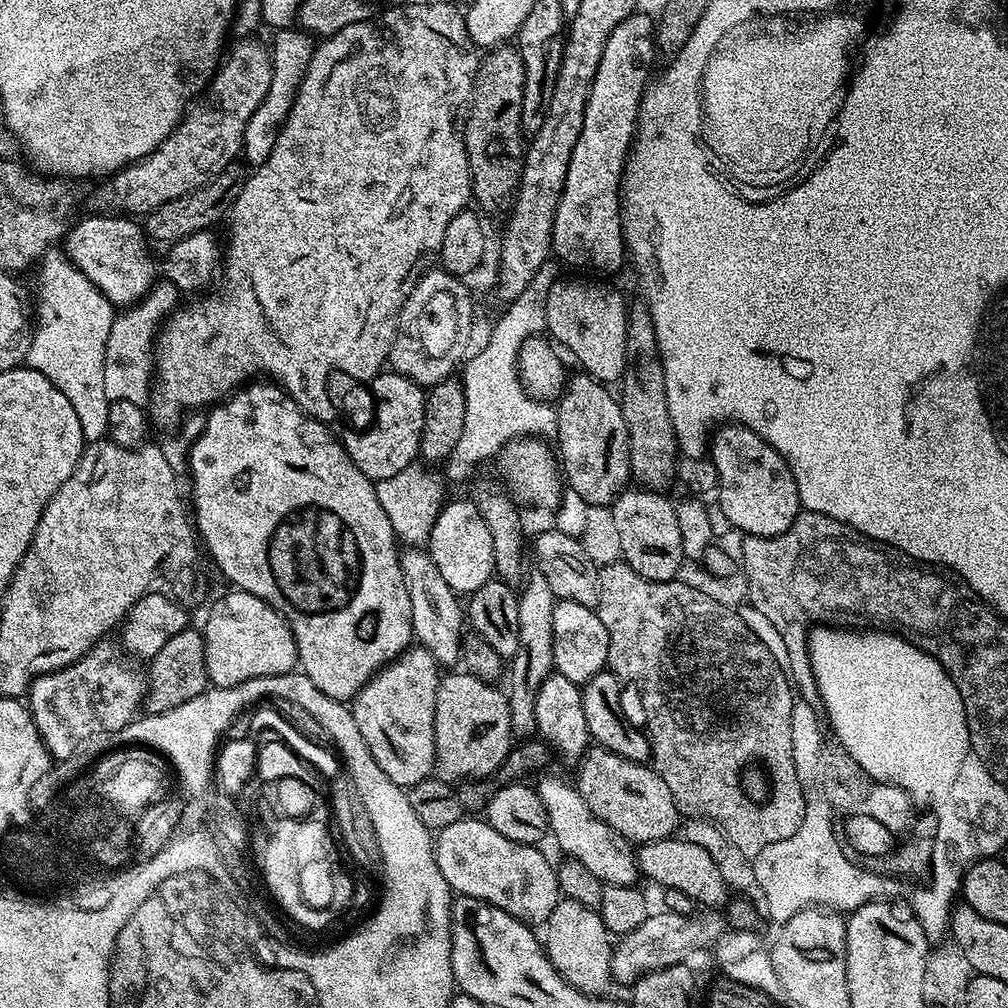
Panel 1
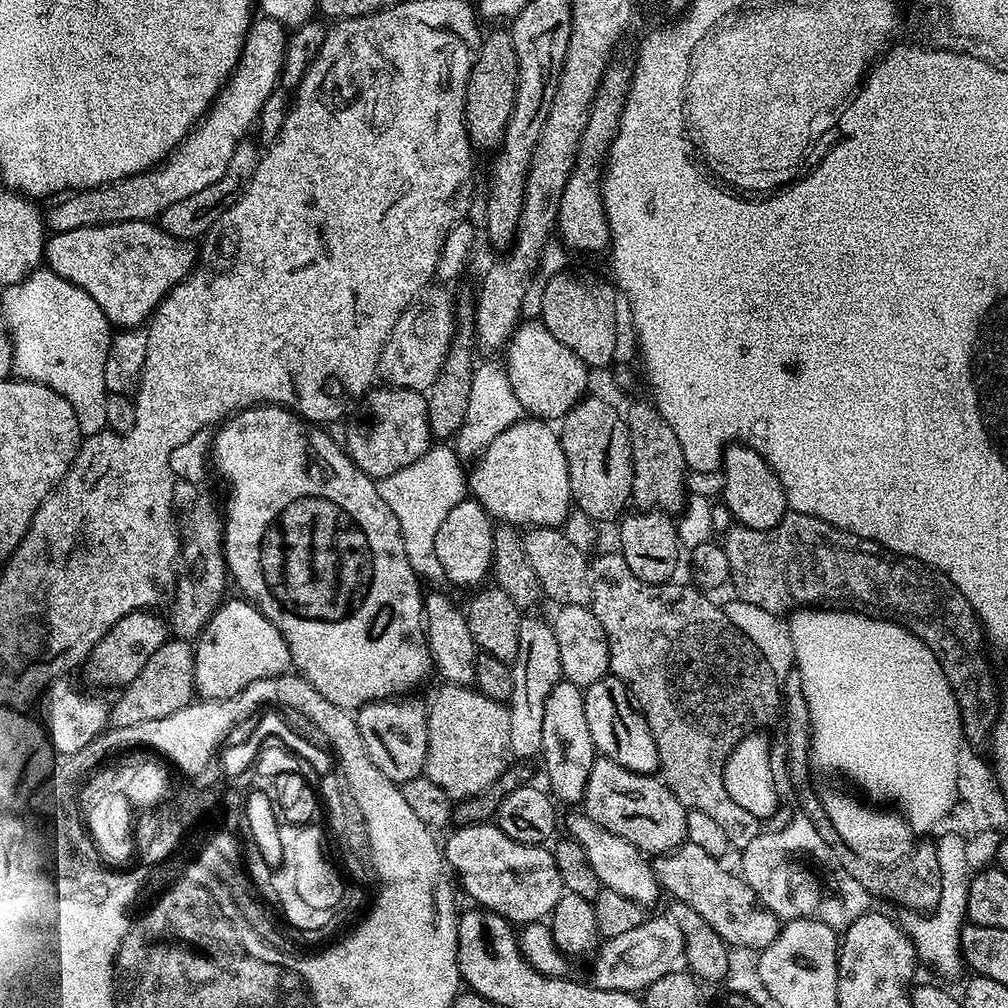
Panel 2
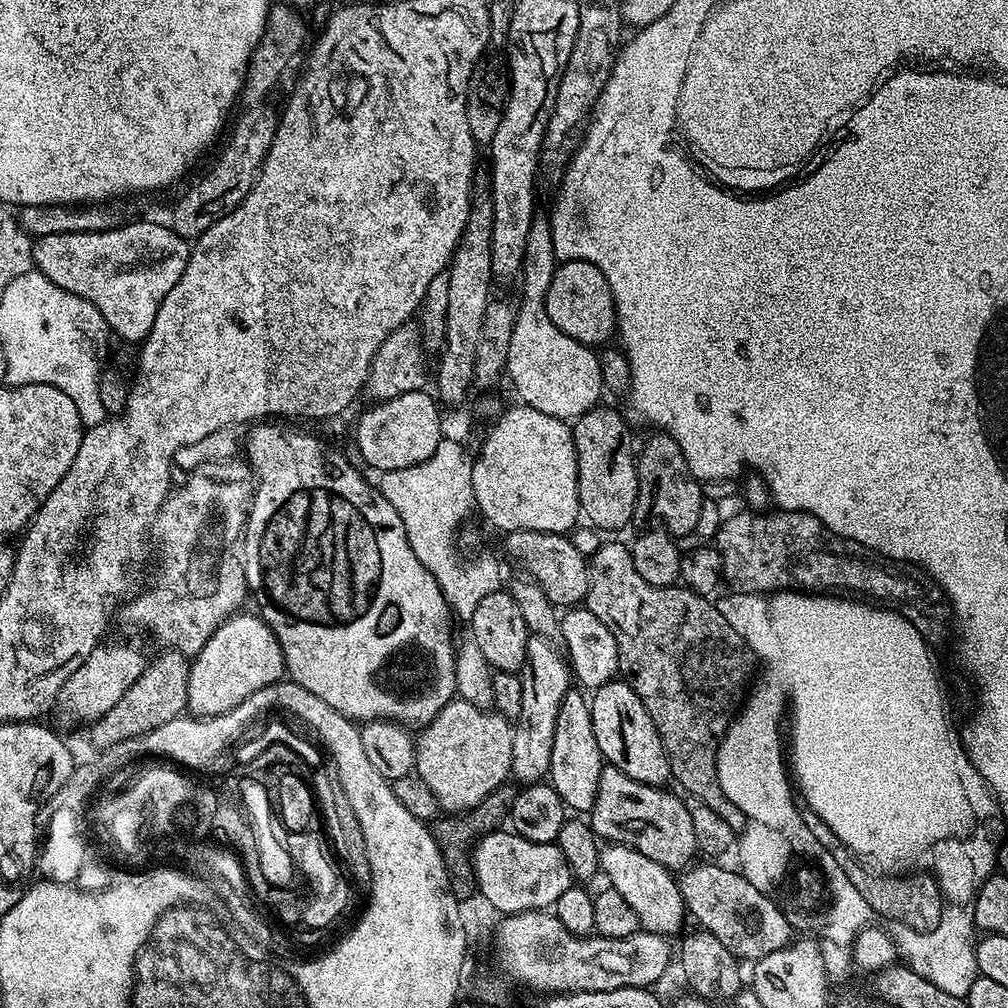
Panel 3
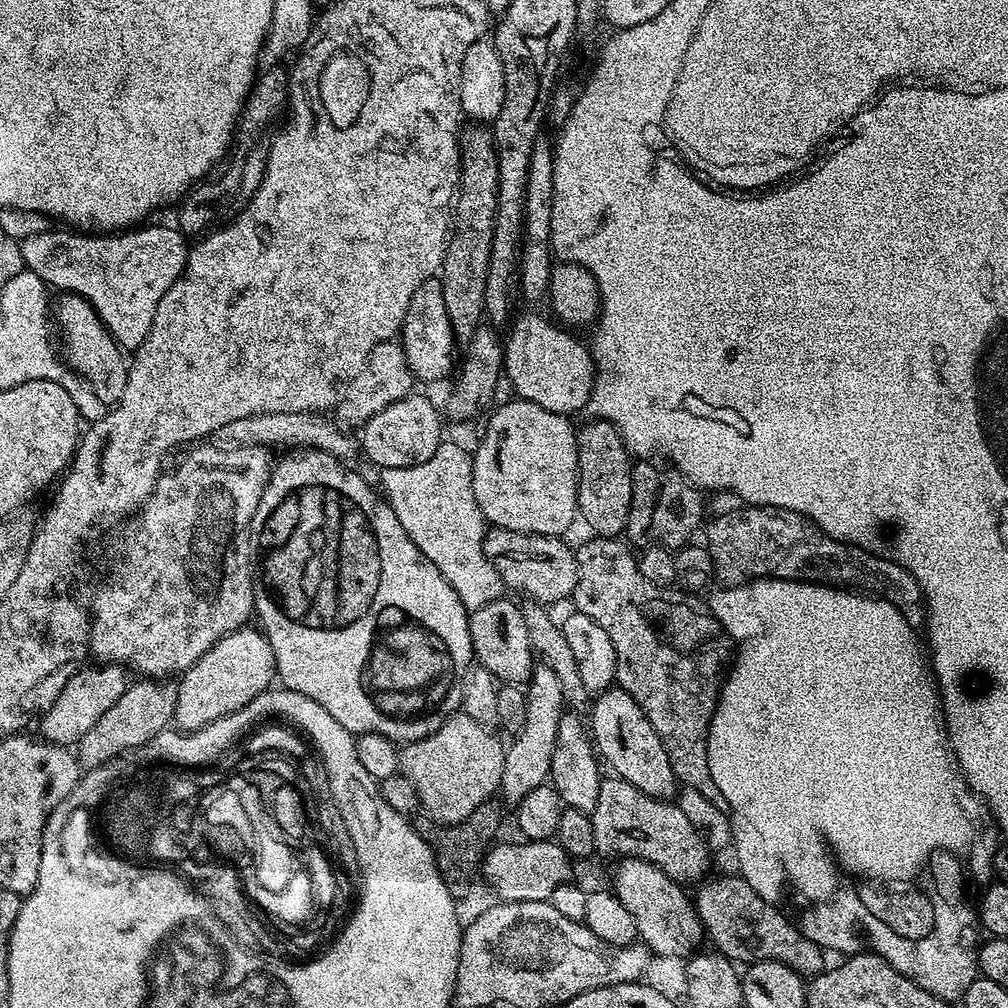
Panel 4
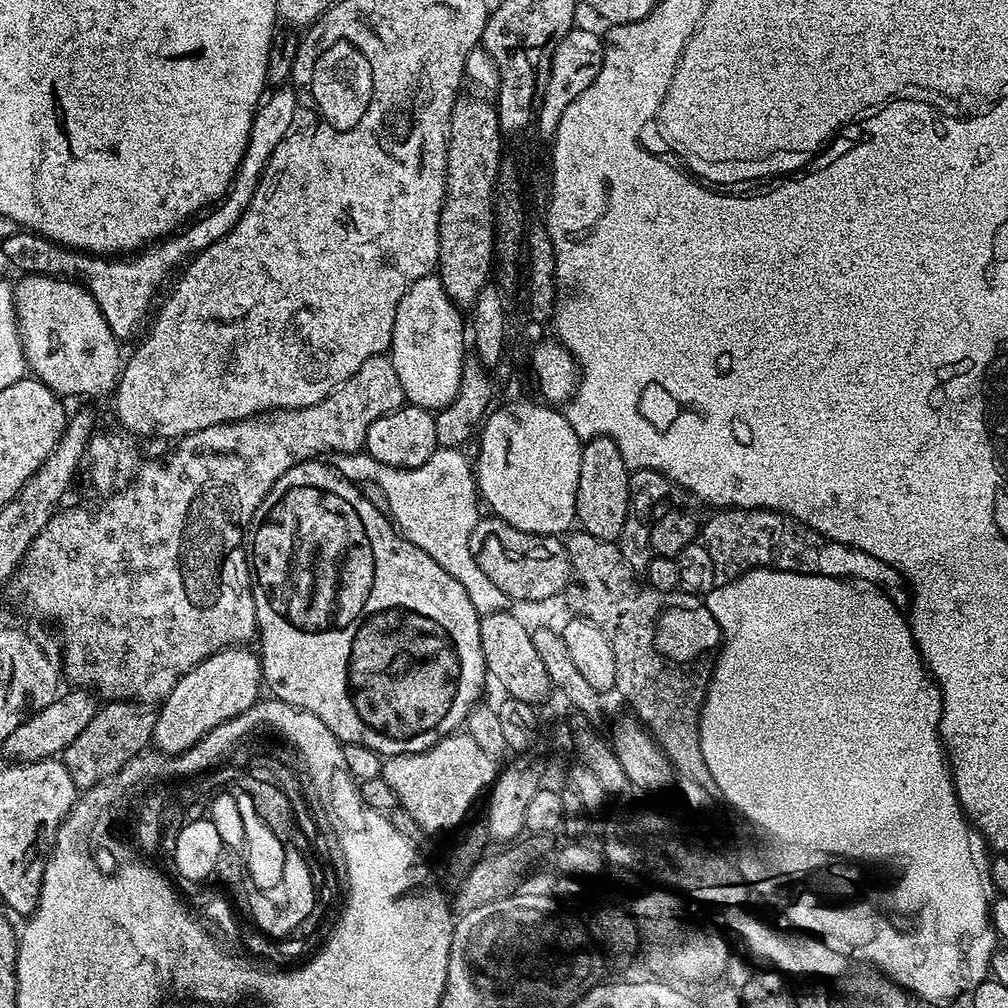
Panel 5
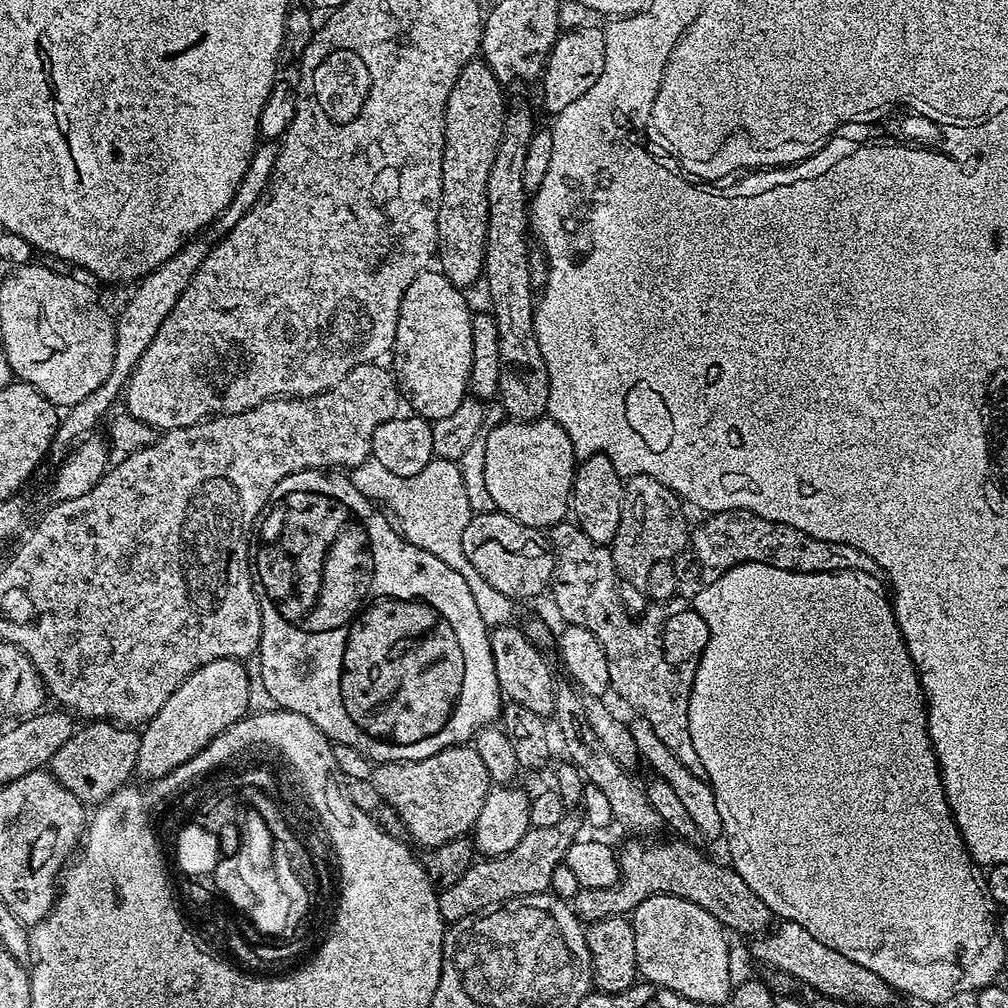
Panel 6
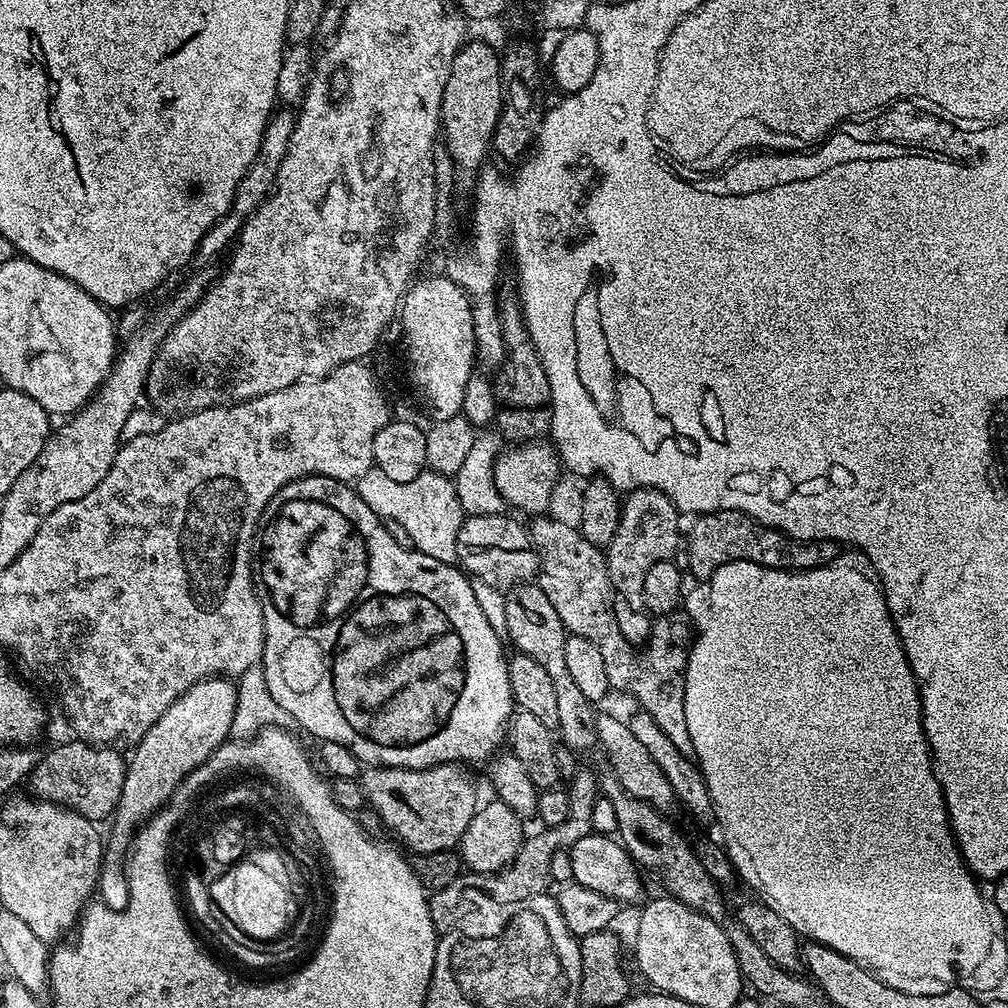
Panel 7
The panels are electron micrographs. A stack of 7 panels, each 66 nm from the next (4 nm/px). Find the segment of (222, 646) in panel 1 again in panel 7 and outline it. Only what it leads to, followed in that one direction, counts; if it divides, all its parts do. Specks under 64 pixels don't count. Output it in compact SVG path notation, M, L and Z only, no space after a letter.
M213 678L199 680L190 690L186 690L146 730L146 734L135 745L132 758L127 761L125 784L115 813L111 817L112 833L106 836L104 863L98 881L98 896L107 908L120 912L128 905L128 873L126 853L137 835L136 827L143 820L159 813L168 803L178 785L196 768L202 767L217 748L231 737L231 723L236 710L236 687L231 679Z

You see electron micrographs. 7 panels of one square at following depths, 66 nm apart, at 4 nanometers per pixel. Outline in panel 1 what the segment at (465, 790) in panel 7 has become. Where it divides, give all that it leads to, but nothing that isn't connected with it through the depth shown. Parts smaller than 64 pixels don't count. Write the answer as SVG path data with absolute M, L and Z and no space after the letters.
M466 671L449 672L452 672L449 676L448 673L441 675L436 695L436 768L439 775L449 782L491 776L498 766L502 766L506 754L514 746L507 695L503 691L499 692L495 683L474 678Z

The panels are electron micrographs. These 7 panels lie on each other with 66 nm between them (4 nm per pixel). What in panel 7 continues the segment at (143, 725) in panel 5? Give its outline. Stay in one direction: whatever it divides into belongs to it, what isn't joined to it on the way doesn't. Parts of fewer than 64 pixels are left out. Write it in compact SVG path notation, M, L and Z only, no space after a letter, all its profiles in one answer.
M69 738L65 744L50 749L45 756L43 753L37 759L32 775L26 781L27 787L32 787L30 792L33 797L71 808L90 821L109 819L121 798L127 772L127 761L117 752L117 749L110 746L98 747Z

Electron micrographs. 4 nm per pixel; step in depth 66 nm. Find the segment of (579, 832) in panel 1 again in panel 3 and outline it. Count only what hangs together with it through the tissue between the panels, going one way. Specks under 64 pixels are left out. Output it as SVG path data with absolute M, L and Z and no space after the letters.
M627 842L605 843L600 848L599 871L608 879L605 881L614 890L618 890L622 898L626 898L627 904L634 909L634 914L638 914L638 922L643 931L675 937L675 932L679 933L685 927L684 920L686 921L684 899L677 877L661 861L660 865L654 857L640 851L644 850Z

